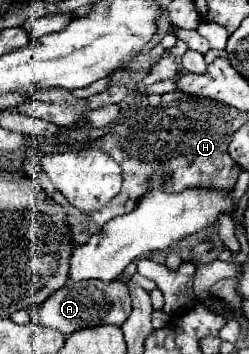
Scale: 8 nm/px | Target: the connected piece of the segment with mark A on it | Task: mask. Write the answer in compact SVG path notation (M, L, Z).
M114 279L110 283L102 281L78 281L78 283L66 283L54 295L50 295L42 305L32 309L32 323L56 329L62 335L70 335L74 331L86 329L86 327L98 327L98 325L122 325L128 315L132 313L132 299L126 283Z

